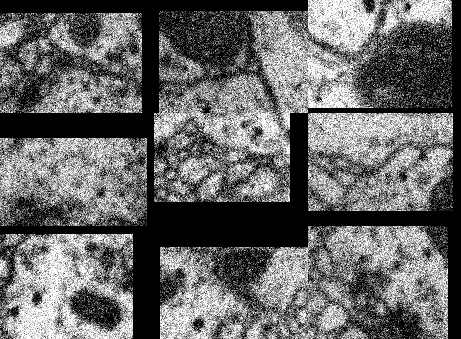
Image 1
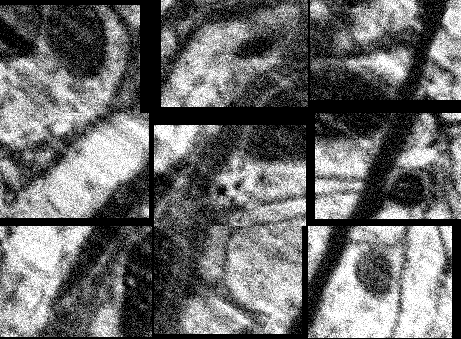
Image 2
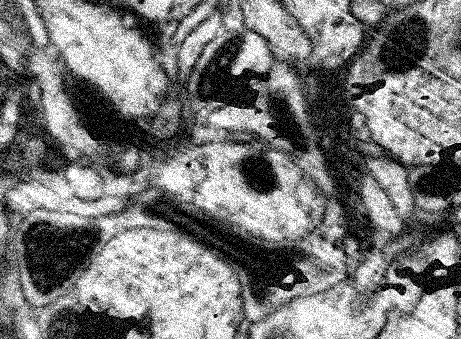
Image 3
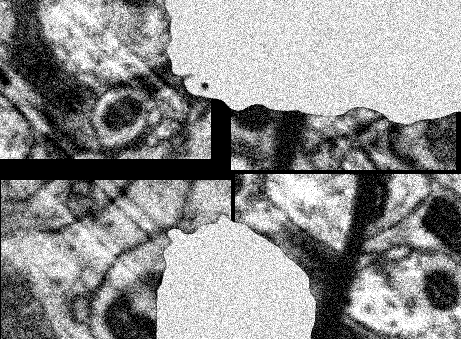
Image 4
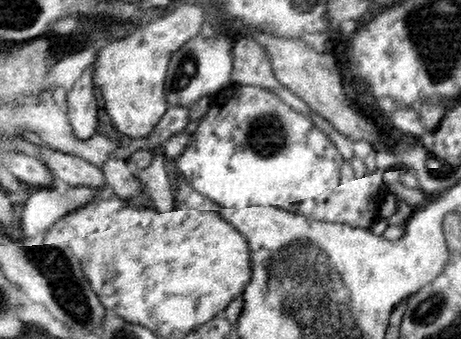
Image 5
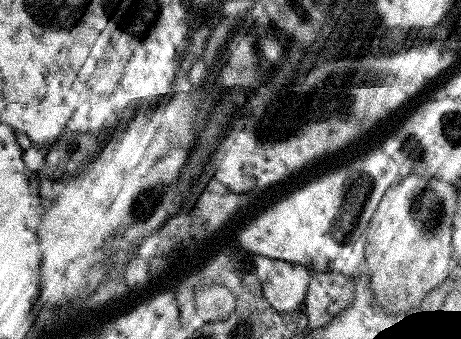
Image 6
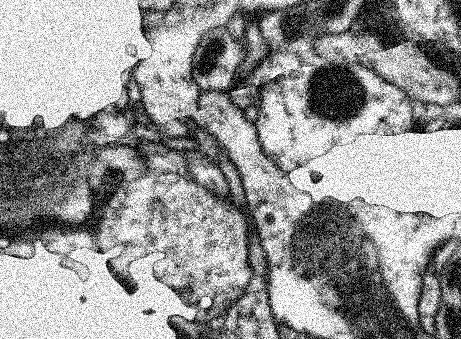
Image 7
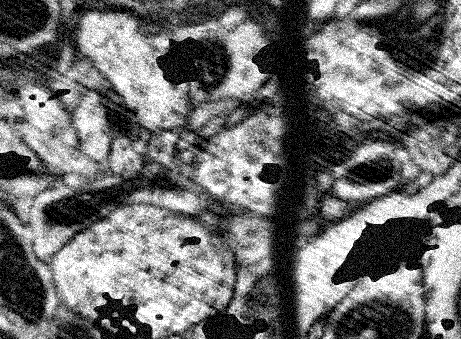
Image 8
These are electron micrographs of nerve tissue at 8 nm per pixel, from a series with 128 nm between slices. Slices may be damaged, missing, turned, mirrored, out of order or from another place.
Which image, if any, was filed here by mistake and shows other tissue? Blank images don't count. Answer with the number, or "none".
1

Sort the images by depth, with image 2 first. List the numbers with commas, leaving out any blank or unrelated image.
2, 6, 3, 4, 8, 5, 7

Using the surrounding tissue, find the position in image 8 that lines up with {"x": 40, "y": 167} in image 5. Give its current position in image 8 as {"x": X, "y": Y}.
{"x": 58, "y": 171}

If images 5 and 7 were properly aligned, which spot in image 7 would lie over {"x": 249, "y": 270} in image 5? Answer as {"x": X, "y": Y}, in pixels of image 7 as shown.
{"x": 276, "y": 241}

